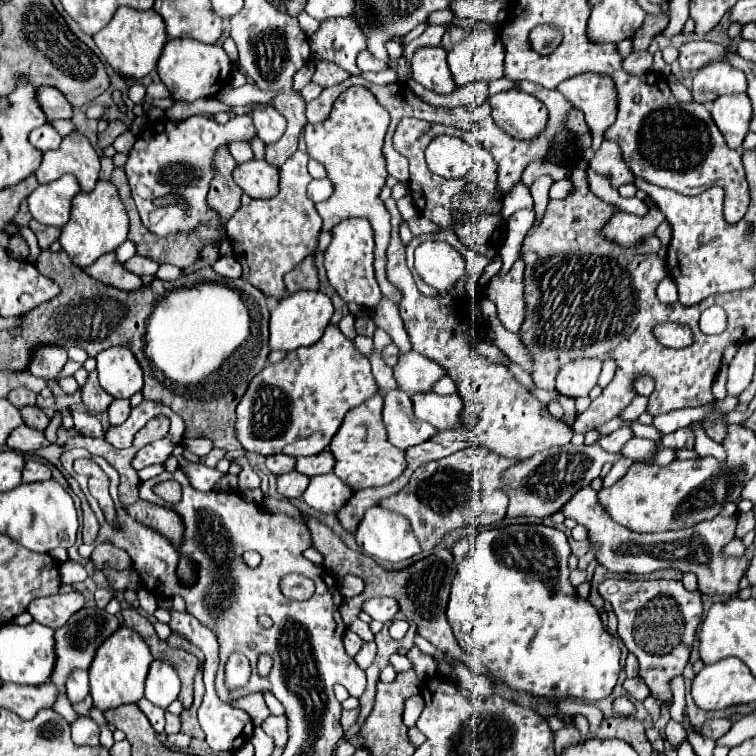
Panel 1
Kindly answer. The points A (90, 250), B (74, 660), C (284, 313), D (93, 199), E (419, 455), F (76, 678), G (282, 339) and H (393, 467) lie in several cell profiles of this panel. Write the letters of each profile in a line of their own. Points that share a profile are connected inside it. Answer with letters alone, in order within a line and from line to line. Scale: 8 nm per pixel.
A D
B
C G
E
F
H

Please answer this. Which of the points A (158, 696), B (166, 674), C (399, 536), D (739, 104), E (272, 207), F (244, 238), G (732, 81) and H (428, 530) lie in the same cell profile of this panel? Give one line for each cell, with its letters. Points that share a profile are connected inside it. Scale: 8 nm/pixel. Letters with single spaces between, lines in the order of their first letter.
A B
C
D
E F
G
H

